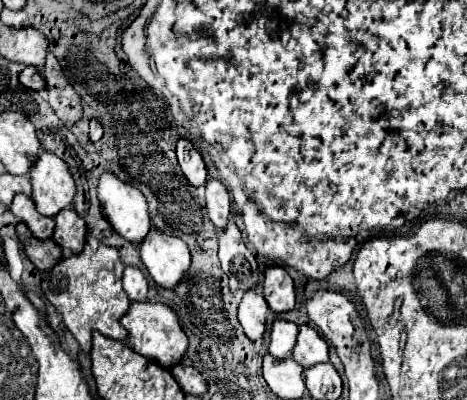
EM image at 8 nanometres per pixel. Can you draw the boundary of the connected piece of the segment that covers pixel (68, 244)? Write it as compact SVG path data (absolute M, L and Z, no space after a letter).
M64 209L56 215L56 231L54 231L54 241L66 251L66 253L80 253L86 243L86 221L78 217L74 209Z

